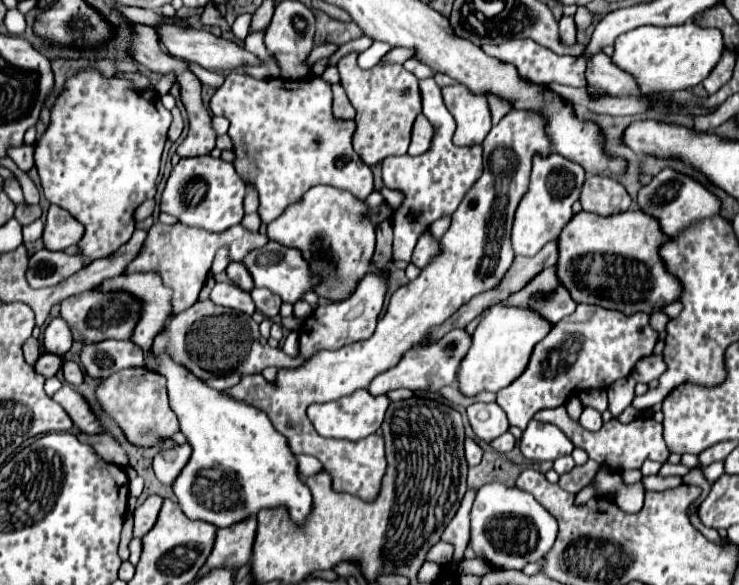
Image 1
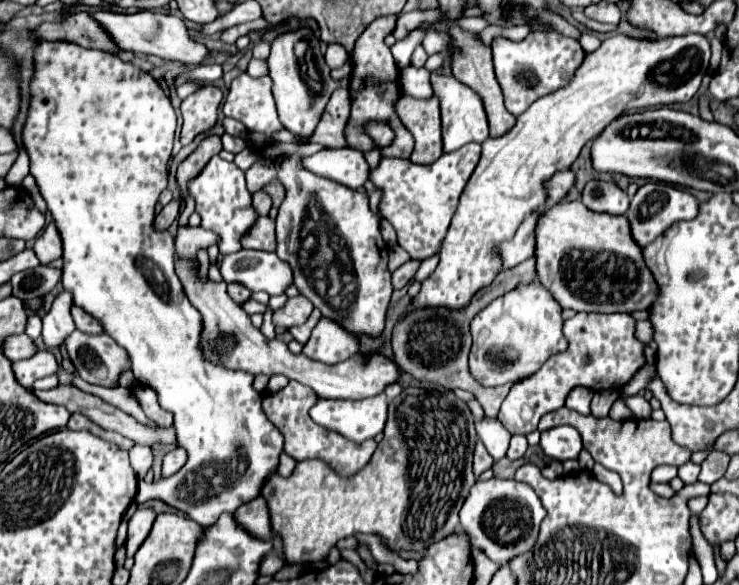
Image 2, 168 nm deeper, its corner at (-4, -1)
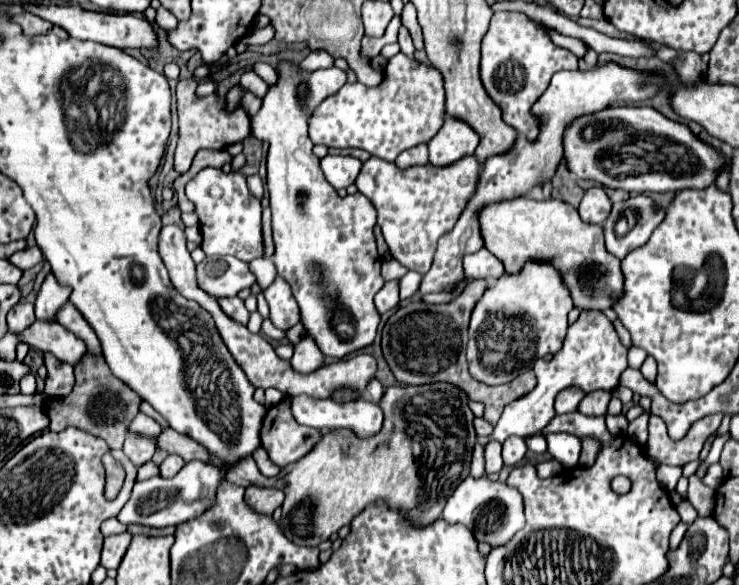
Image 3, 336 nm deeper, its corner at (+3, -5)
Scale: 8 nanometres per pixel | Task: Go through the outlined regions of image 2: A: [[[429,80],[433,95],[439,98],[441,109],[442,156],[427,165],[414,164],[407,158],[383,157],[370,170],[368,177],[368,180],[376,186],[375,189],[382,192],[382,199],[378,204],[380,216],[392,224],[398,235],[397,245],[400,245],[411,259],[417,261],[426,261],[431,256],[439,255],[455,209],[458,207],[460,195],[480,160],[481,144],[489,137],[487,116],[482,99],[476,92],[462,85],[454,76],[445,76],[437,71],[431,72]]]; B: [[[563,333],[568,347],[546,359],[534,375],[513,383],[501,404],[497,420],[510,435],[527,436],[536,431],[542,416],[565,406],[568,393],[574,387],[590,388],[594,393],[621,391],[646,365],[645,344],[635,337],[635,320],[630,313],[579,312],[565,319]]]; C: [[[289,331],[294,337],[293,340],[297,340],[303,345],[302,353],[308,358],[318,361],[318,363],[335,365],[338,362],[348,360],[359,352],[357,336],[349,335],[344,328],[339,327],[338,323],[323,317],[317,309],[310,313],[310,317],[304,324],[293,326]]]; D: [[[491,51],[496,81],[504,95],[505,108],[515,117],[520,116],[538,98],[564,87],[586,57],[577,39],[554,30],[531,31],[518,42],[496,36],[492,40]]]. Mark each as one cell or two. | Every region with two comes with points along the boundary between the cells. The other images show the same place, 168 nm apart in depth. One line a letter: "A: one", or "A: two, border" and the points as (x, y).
A: two, border (480, 145), (476, 142), (468, 142), (453, 151), (443, 153)
B: one
C: two, border (323, 317), (311, 330), (309, 338), (302, 344)
D: one

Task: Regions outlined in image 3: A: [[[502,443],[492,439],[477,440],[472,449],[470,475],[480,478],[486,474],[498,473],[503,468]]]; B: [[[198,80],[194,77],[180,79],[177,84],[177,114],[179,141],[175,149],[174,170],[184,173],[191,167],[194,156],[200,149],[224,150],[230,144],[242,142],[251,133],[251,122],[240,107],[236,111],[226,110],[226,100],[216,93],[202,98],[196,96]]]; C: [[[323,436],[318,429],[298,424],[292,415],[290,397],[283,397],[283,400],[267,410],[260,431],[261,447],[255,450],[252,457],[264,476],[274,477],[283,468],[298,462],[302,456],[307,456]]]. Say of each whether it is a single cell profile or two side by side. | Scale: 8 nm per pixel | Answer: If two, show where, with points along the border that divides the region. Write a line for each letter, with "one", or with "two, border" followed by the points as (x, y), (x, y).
A: two, border (483, 442), (484, 471), (486, 473)
B: one
C: two, border (261, 447), (268, 457), (281, 469)

